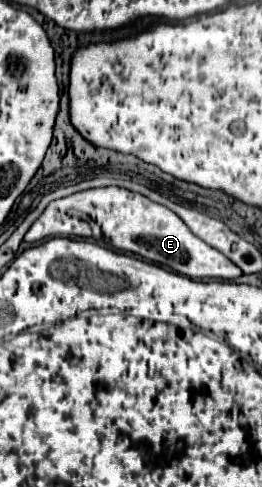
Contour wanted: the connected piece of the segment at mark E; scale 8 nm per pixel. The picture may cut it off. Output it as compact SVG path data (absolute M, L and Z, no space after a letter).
M98 187L86 189L62 199L52 201L44 213L34 221L28 229L24 241L36 243L46 237L82 237L104 241L106 245L136 253L152 263L166 265L180 275L188 275L192 279L236 279L242 271L220 251L206 245L198 239L186 225L180 221L176 213L168 207L150 201L148 197L122 189L122 187Z

